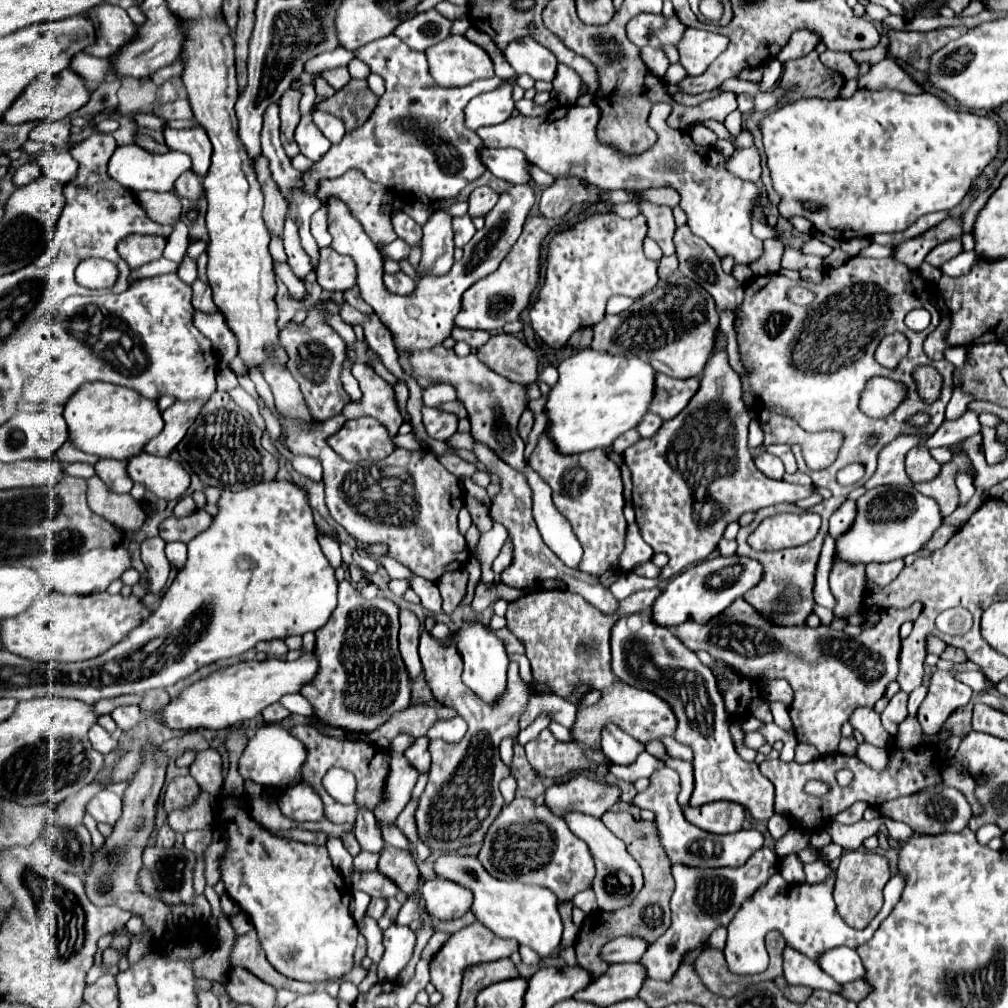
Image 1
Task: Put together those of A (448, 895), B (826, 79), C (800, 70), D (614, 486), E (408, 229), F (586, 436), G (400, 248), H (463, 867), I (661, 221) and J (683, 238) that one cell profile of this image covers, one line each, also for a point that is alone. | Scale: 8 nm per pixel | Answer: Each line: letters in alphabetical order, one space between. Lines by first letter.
A
B C
D
E
F
G
H
I
J

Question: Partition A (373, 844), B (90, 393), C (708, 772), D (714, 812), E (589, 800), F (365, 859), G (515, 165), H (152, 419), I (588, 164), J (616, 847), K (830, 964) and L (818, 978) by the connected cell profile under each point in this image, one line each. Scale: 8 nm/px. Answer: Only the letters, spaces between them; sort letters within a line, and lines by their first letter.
A
B H
C
D
E
F
G
I
J
K
L

